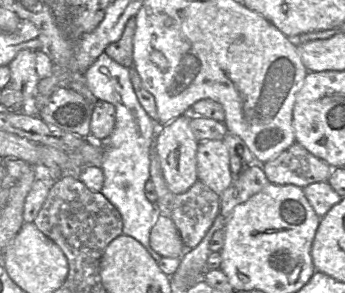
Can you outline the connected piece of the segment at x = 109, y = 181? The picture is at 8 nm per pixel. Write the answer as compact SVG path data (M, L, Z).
M105 52L85 71L83 81L97 100L113 104L115 125L111 134L97 142L103 146L101 169L104 183L100 192L117 208L123 221L123 234L140 242L155 261L162 258L150 245L150 232L160 214L154 203L145 195L145 184L150 179L150 148L160 126L150 118L140 105L129 78L129 68L124 67Z

